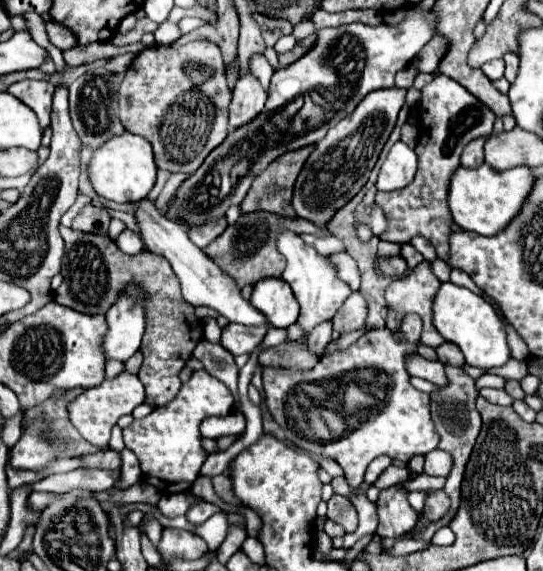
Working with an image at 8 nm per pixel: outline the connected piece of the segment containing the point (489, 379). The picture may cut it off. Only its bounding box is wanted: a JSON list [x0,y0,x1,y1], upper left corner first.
[475,375,505,389]

